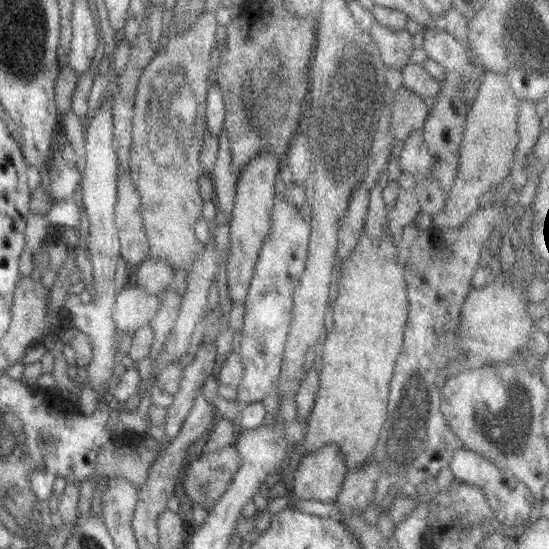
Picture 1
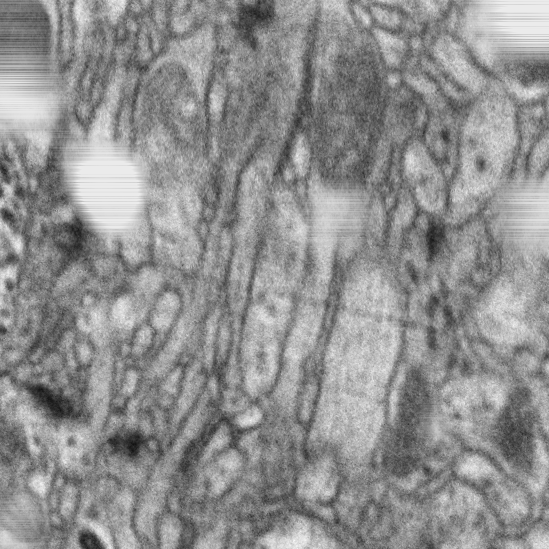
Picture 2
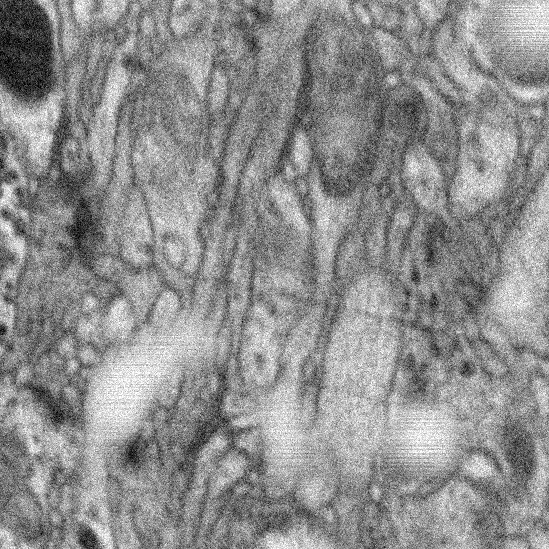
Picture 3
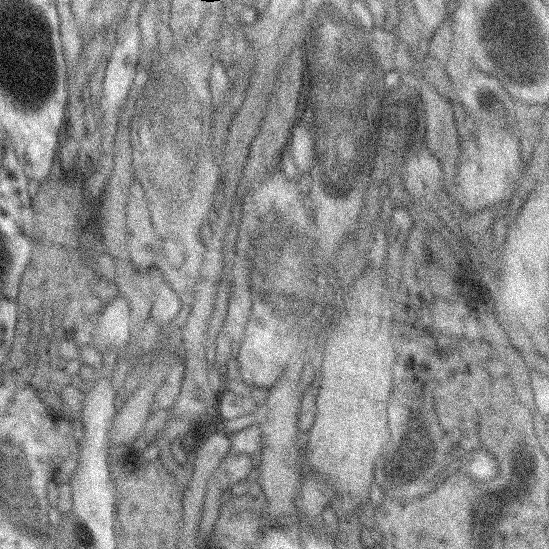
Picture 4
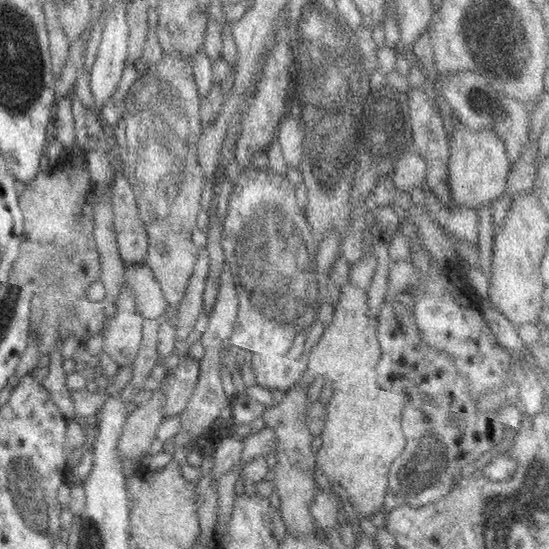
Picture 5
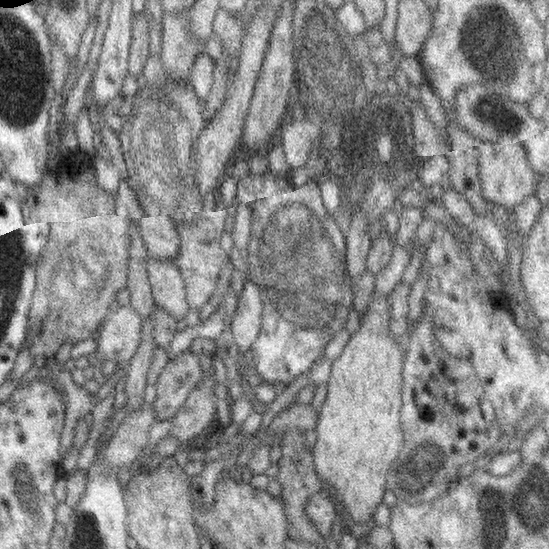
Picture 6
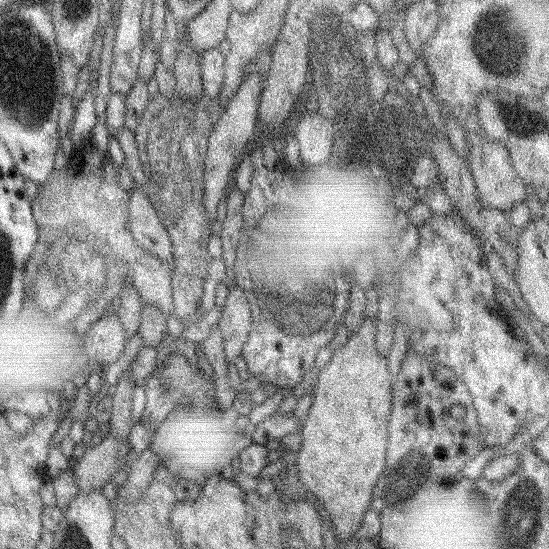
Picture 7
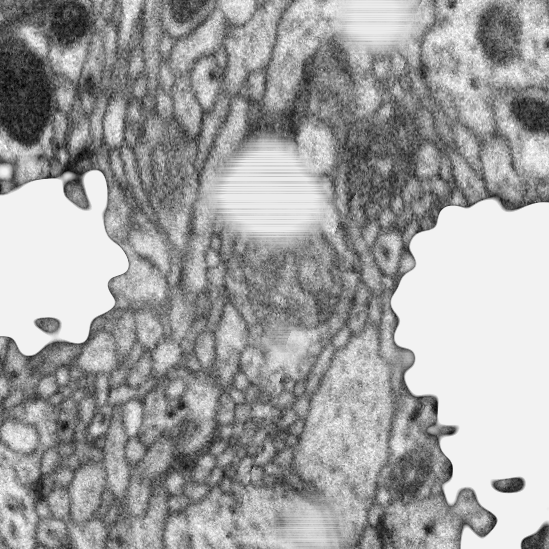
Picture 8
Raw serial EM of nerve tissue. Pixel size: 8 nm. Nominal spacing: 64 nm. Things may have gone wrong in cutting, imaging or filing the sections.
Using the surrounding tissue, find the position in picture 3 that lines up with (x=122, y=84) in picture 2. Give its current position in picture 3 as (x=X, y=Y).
(x=122, y=84)

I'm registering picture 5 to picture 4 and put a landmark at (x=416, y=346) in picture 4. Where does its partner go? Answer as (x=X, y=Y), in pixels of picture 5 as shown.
(x=403, y=343)

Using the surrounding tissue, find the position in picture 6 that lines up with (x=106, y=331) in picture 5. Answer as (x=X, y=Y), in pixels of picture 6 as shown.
(x=105, y=325)

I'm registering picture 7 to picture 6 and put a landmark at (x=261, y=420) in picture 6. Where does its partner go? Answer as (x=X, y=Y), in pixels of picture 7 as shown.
(x=249, y=423)

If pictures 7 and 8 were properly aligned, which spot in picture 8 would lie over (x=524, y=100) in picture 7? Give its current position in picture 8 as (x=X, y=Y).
(x=528, y=89)

